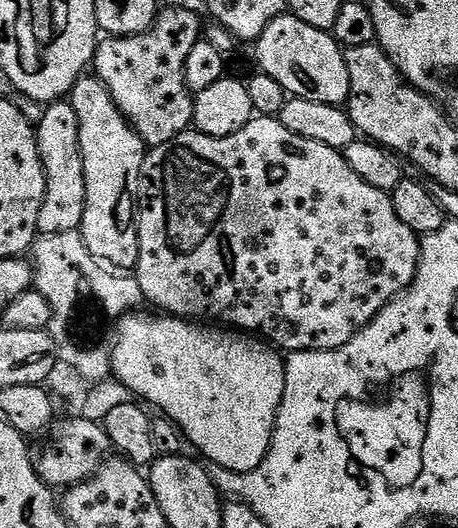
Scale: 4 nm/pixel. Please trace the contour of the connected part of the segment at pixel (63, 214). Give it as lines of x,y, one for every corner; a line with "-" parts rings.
68,100
54,101
46,108
42,121
35,128
45,172
45,194
39,211
38,234
63,235
63,231
78,231
87,203
87,179
83,175
83,155
79,147
79,123
75,119
75,111

